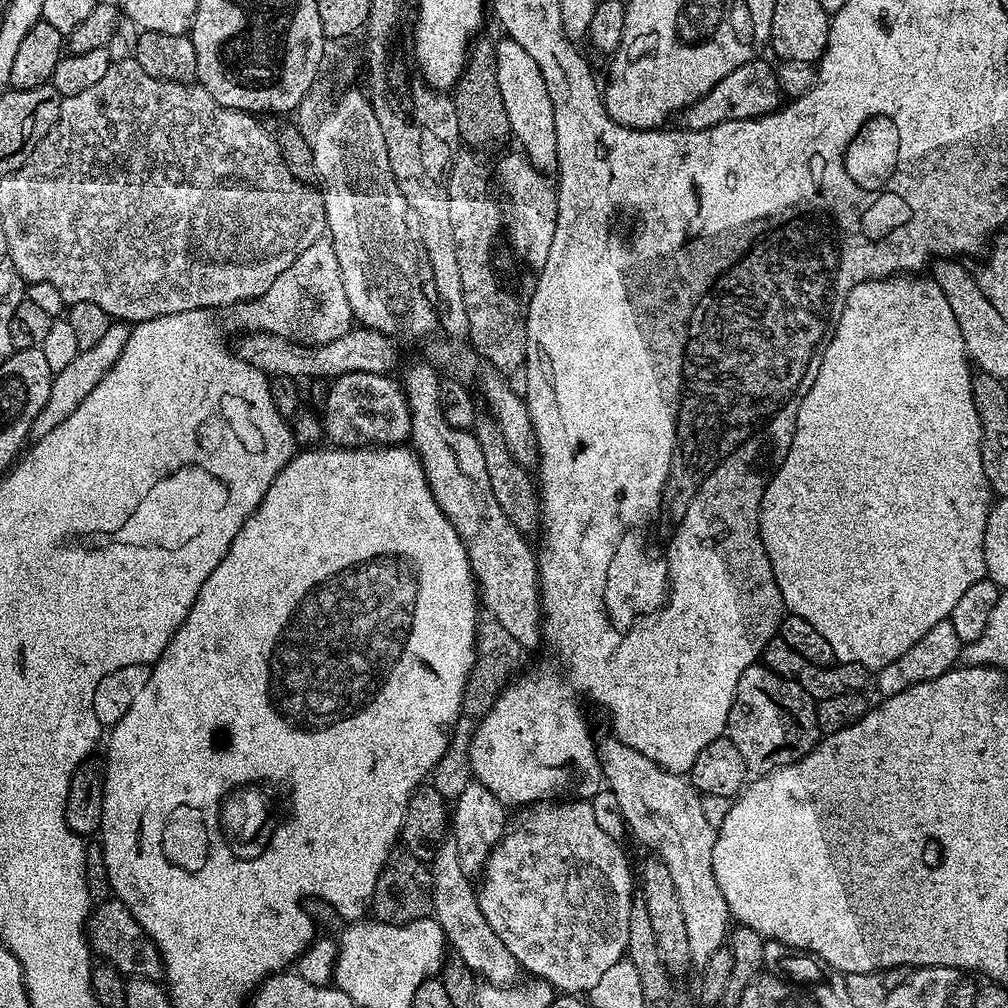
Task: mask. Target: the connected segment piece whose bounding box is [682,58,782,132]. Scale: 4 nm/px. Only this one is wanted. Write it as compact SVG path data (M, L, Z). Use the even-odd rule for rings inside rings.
M763 58L745 60L732 68L730 74L722 78L722 82L711 85L707 92L700 93L697 100L693 100L690 107L683 109L683 127L687 131L710 130L710 126L718 126L722 122L735 120L757 120L759 116L769 116L781 107L782 93L778 86L776 69Z

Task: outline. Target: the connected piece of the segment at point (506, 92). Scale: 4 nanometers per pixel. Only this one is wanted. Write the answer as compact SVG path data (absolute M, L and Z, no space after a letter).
M507 38L497 39L494 44L496 69L498 70L498 90L502 94L502 106L506 108L506 118L510 122L510 133L522 149L528 161L545 174L556 172L556 131L554 130L554 106L550 106L550 94L546 94L546 82L538 62L518 46L518 42Z

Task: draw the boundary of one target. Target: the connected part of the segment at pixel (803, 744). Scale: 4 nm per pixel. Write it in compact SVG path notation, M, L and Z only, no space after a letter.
M762 662L751 664L742 670L742 678L738 678L726 736L738 746L738 754L742 754L749 773L767 776L776 768L801 760L820 743L822 733L816 717L816 701L798 681L779 676Z

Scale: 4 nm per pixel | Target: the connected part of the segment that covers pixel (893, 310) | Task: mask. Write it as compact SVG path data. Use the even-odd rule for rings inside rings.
M896 274L891 278L863 280L861 284L855 284L850 290L836 327L836 335L832 337L832 341L826 346L826 350L822 354L822 366L818 366L818 378L814 378L814 386L810 386L806 398L802 398L802 406L798 406L798 418L796 419L794 438L790 442L790 450L783 462L776 468L776 473L772 479L765 483L762 502L760 503L760 537L764 543L766 554L770 558L770 566L774 570L774 578L778 582L778 590L782 594L785 609L791 615L806 618L806 622L810 622L810 626L814 626L814 630L818 630L818 634L822 634L822 638L826 638L826 642L830 642L830 650L839 663L860 664L869 670L891 669L892 663L898 658L902 658L902 654L906 654L906 650L910 650L910 646L914 646L914 642L918 642L918 638L922 638L922 634L926 634L926 630L930 630L930 626L938 626L938 622L949 619L954 606L958 603L958 598L962 598L962 594L966 594L966 590L970 590L970 586L974 582L985 579L986 576L983 535L986 534L987 516L989 508L994 503L994 493L988 486L986 470L982 470L982 442L984 439L982 438L982 426L978 418L978 410L974 406L974 394L972 393L974 372L973 369L968 369L970 367L968 351L964 348L962 330L958 330L958 322L954 322L954 310L950 310L950 302L946 302L942 290L931 279L916 279L920 278L913 278L908 274Z

